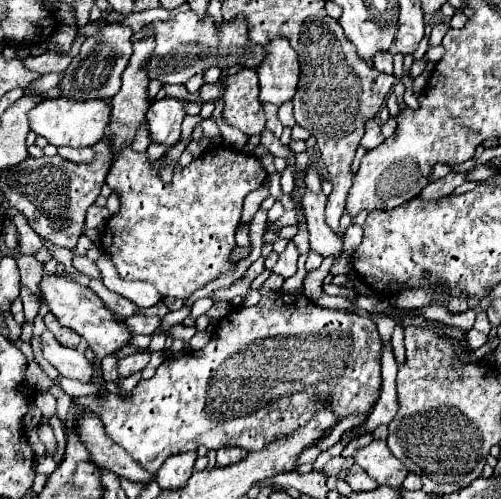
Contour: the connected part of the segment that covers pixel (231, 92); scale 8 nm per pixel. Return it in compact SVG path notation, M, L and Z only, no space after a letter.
M242 69L236 75L230 75L226 81L226 87L220 87L218 83L206 83L200 89L200 95L204 101L216 101L218 95L224 95L224 119L238 127L244 135L260 135L266 127L266 117L262 103L258 101L258 73L254 69Z

